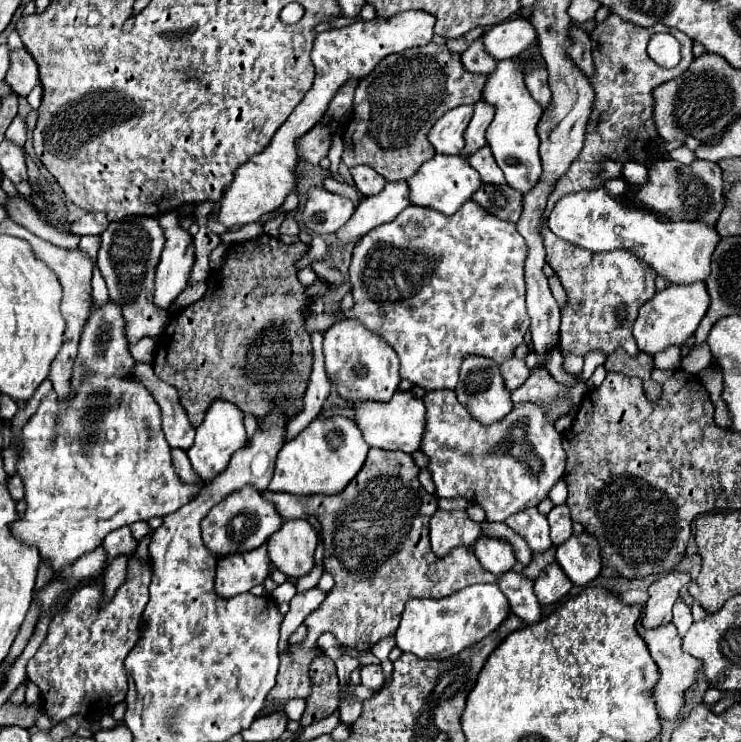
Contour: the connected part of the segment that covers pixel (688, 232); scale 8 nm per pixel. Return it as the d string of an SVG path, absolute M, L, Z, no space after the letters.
M603 186L579 190L557 200L549 216L549 228L559 238L591 252L609 252L615 248L631 250L671 284L693 284L705 280L711 272L711 256L717 246L715 226L695 220L661 222L655 214L647 214L645 208L635 208L631 202L613 198Z

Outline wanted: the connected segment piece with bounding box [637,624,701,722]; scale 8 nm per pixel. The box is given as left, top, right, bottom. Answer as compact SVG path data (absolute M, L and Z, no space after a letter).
M637 624L637 630L639 630L641 638L647 642L651 656L655 658L655 662L661 670L661 680L655 686L655 702L659 708L659 716L669 720L669 722L679 722L679 712L683 708L685 690L697 680L697 672L701 670L701 664L691 654L685 654L681 650L681 638L677 636L677 628L673 624L659 626L653 630L645 630L641 624Z

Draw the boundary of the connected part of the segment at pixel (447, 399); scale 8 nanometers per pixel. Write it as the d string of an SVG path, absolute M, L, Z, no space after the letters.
M431 390L423 400L427 406L427 426L421 452L425 452L431 460L429 470L433 474L439 498L463 496L467 500L477 500L477 504L481 504L487 512L487 522L505 522L507 516L529 506L537 506L543 498L547 498L551 486L563 478L567 456L561 446L561 434L545 418L545 408L537 404L517 406L503 420L483 426L477 420L471 420L469 412L459 404L453 390Z

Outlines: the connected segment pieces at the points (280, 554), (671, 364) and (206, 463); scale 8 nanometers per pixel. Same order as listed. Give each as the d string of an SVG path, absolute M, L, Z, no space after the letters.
M287 520L279 532L275 532L267 542L267 552L271 558L271 564L281 570L287 578L301 578L311 572L315 566L315 548L317 548L317 532L307 520Z
M669 346L669 350L661 350L655 354L655 366L657 368L679 368L681 366L681 348L679 346Z
M215 400L209 406L203 424L197 428L195 444L187 450L187 454L189 454L193 470L199 474L199 478L203 482L211 482L215 476L219 476L227 468L231 456L245 444L247 444L247 434L245 434L245 426L243 426L243 412L239 412L239 408L231 402Z

